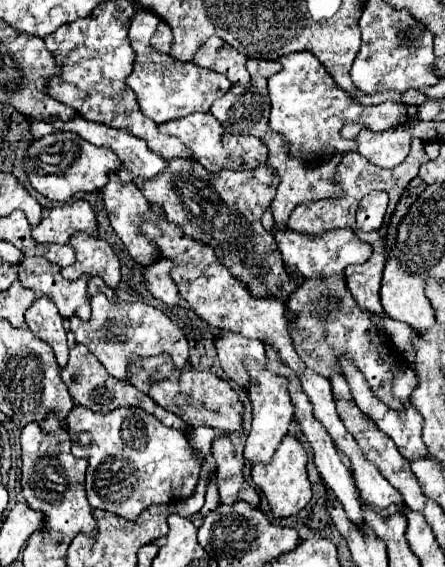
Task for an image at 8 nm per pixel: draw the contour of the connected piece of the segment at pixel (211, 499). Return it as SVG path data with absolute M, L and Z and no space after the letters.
M212 477L212 483L208 485L208 491L206 491L206 503L204 503L202 511L200 511L202 519L204 519L210 511L214 511L216 507L218 507L218 491L216 491L216 479Z

